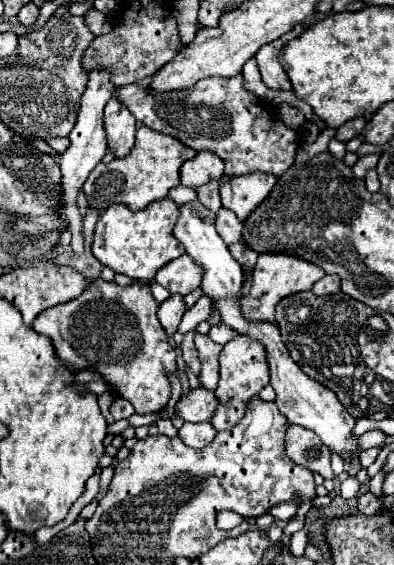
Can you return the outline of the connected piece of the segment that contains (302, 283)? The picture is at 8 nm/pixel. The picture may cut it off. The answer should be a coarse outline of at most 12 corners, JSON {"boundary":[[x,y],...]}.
{"boundary":[[258,255],[240,299],[250,323],[274,323],[280,299],[326,273],[292,255]]}

